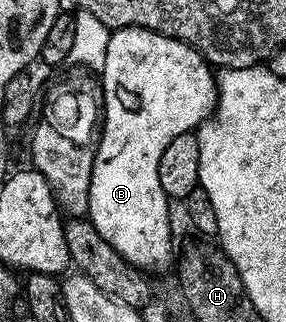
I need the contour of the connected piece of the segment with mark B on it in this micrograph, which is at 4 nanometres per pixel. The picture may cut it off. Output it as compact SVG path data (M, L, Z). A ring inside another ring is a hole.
M115 29L109 34L104 67L100 71L100 132L94 150L92 183L88 191L88 219L96 227L96 231L100 231L100 235L104 235L104 239L108 239L108 243L112 243L112 247L116 247L116 251L120 251L120 255L124 255L124 259L128 259L128 263L132 263L137 269L141 269L147 274L155 275L154 273L168 268L169 265L171 268L176 257L176 245L174 249L174 241L170 238L170 205L172 205L172 201L166 196L164 187L160 187L160 155L164 155L164 147L168 147L168 143L176 135L195 132L202 122L213 114L214 106L217 104L218 82L215 70L210 62L204 60L188 43L165 37L156 31L147 29Z

